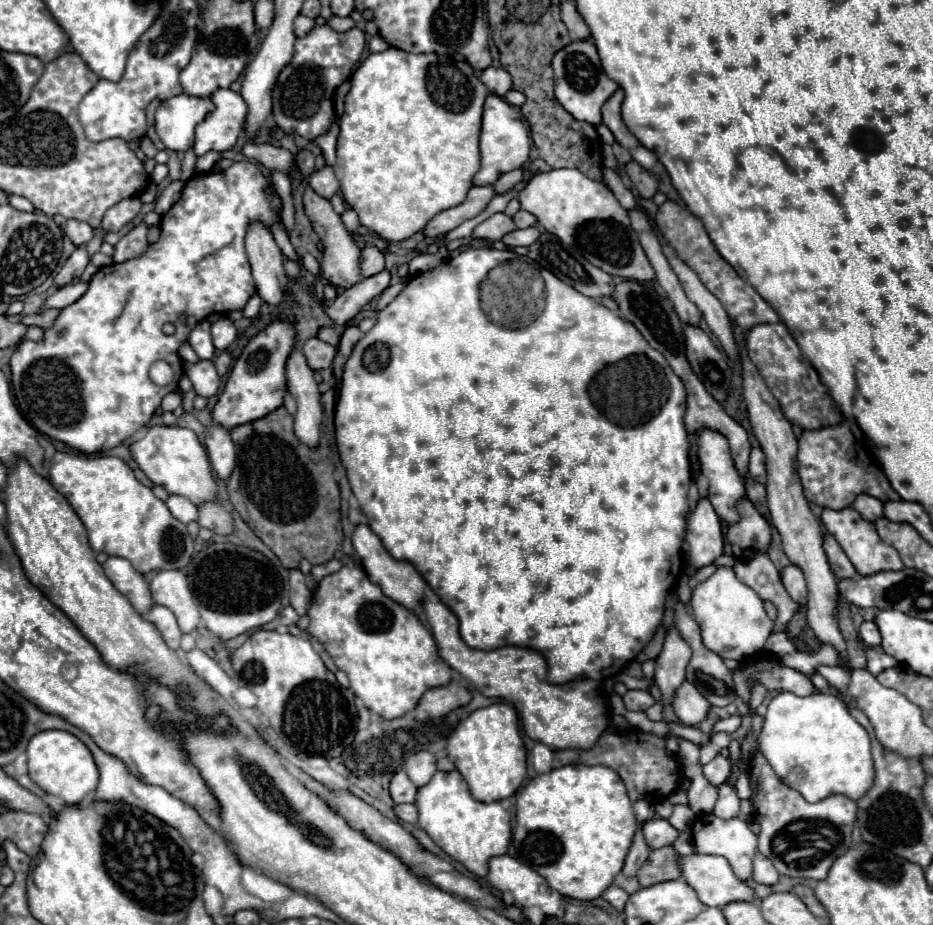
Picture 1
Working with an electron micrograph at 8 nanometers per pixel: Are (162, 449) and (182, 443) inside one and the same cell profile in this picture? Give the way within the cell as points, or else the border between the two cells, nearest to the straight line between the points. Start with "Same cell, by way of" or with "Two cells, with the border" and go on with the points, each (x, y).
Same cell, by way of (172, 448)

